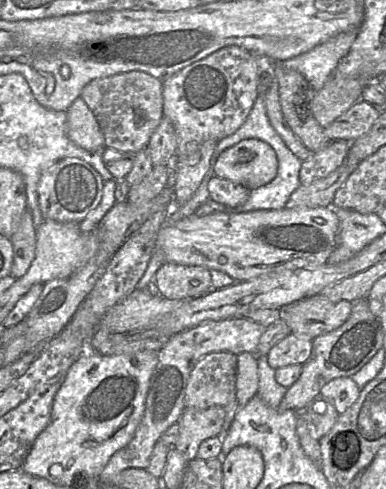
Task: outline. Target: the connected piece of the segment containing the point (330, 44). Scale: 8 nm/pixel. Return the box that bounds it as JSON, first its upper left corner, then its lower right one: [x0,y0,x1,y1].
[281,30,358,91]

